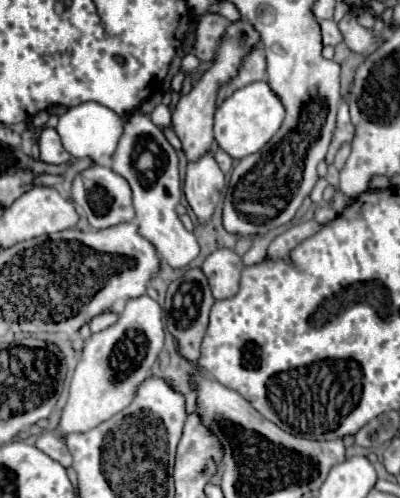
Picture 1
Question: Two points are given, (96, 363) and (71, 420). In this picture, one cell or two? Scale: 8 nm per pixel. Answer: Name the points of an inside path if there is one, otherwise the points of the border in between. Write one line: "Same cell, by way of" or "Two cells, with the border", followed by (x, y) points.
Same cell, by way of (83, 392)

